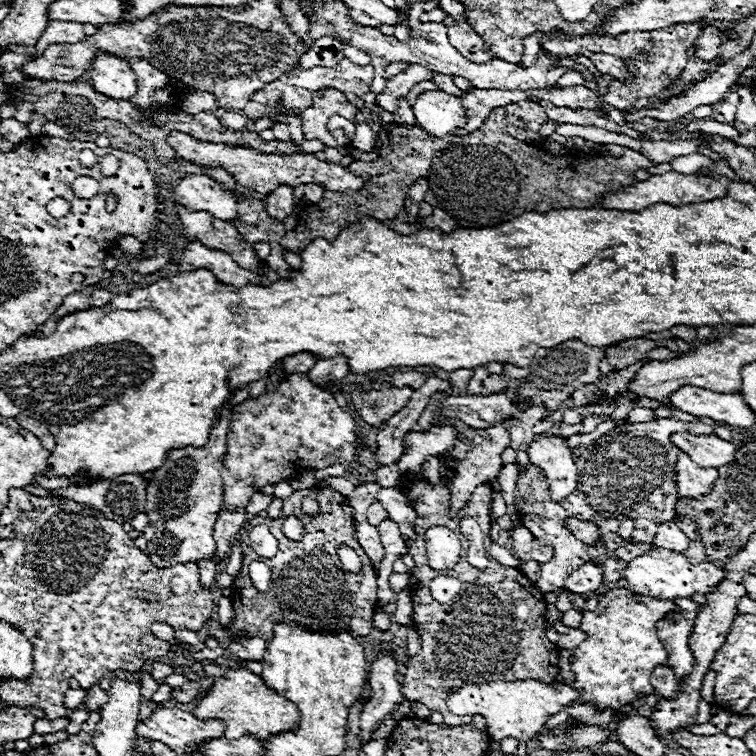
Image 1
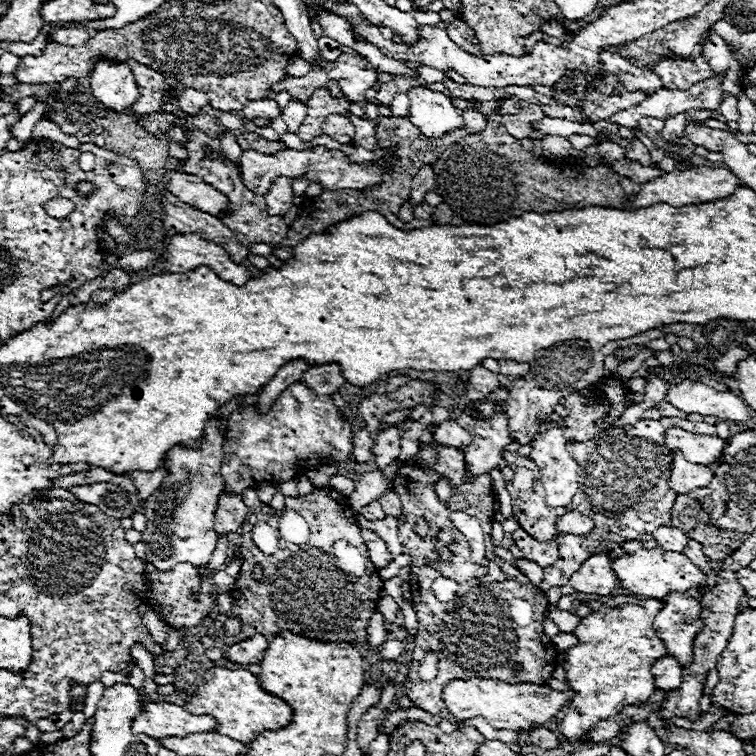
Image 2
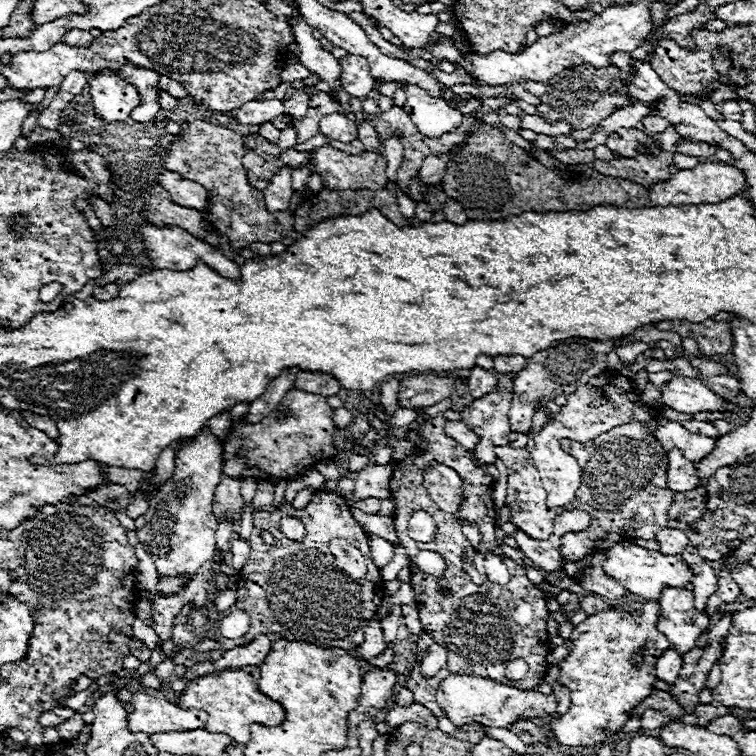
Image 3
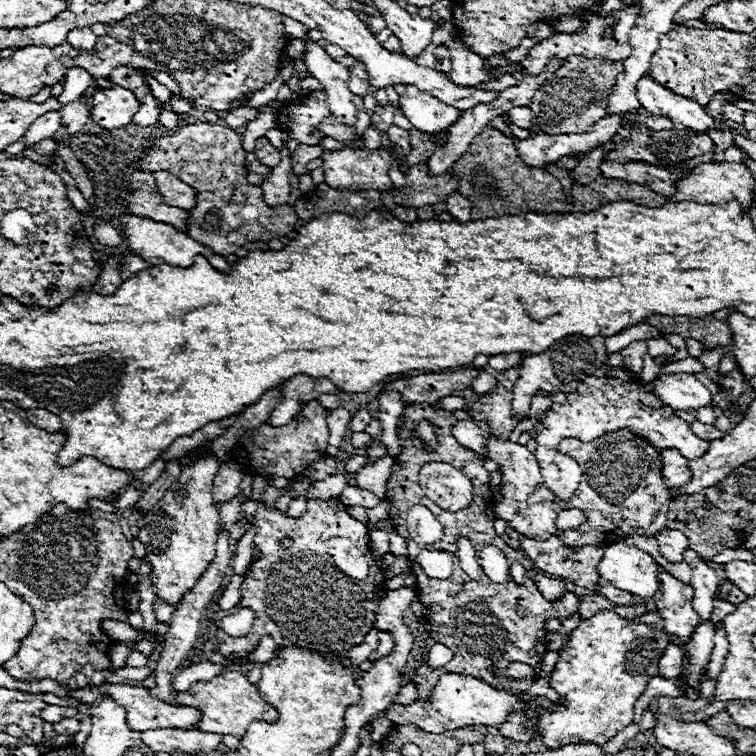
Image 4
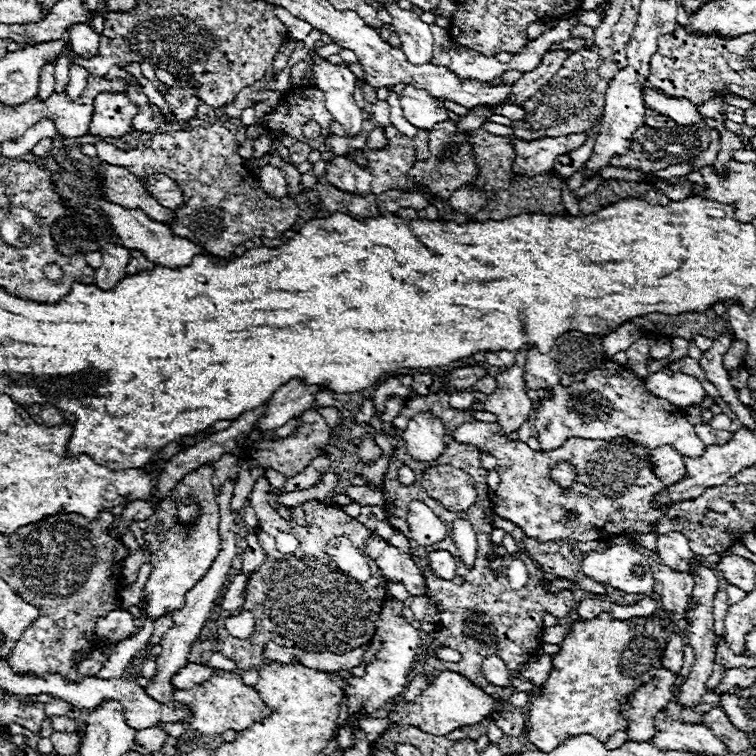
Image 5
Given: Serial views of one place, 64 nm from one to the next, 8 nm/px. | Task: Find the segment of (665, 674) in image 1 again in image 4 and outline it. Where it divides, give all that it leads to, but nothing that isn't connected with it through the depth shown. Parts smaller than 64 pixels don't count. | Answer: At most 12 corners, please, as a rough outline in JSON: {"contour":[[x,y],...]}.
{"contour":[[670,642],[658,660],[662,678],[674,680],[682,672],[684,650]]}

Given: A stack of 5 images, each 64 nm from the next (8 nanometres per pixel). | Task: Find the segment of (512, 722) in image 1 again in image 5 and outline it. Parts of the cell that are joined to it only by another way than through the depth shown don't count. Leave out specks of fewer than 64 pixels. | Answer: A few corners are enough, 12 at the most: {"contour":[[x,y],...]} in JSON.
{"contour":[[444,670],[414,702],[386,714],[444,736],[502,708],[462,674]]}

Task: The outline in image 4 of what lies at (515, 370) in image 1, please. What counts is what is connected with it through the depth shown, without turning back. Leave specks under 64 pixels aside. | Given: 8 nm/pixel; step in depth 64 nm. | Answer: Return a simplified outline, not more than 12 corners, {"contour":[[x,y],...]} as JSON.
{"contour":[[522,354],[490,356],[488,366],[506,372],[522,364]]}

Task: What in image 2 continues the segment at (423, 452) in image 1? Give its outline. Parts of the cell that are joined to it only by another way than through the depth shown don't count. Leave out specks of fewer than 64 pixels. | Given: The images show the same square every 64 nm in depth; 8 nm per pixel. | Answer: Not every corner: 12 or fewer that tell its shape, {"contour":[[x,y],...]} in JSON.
{"contour":[[446,420],[436,428],[434,446],[462,448],[470,432]]}

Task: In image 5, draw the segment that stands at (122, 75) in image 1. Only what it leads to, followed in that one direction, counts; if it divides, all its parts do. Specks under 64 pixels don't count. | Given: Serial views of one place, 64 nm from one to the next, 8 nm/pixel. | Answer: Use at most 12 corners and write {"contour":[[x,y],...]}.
{"contour":[[124,92],[94,98],[90,134],[120,138],[138,106]]}

